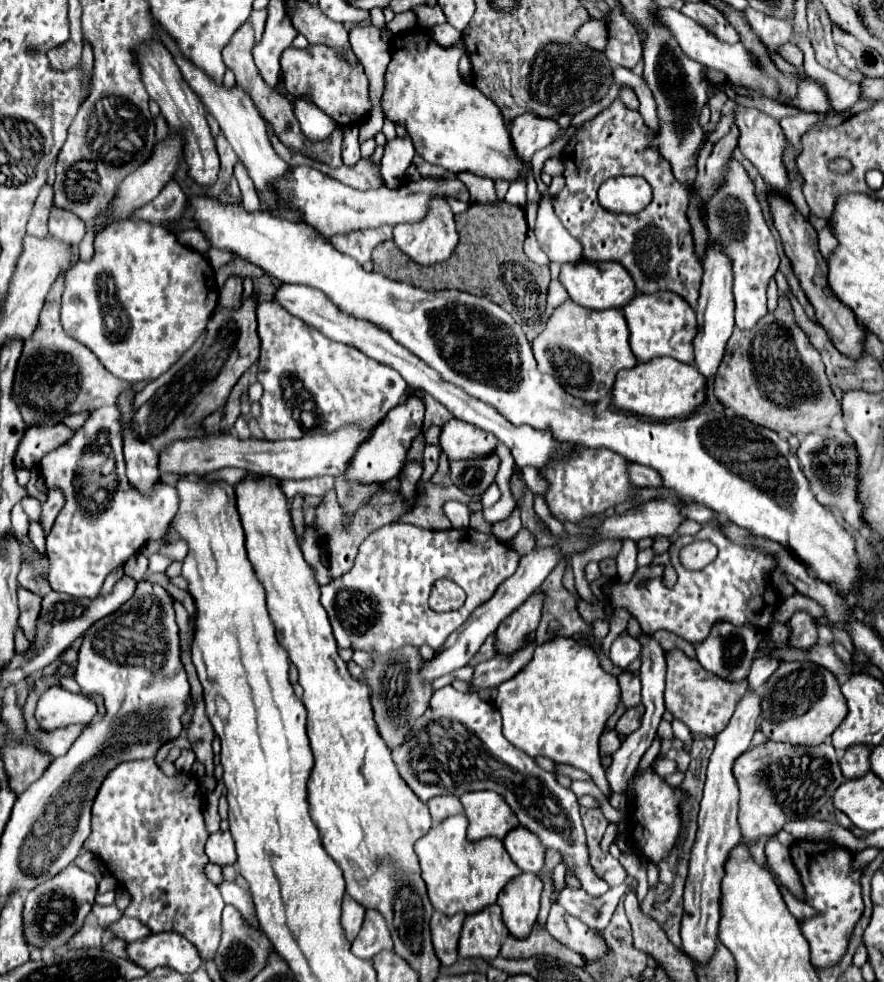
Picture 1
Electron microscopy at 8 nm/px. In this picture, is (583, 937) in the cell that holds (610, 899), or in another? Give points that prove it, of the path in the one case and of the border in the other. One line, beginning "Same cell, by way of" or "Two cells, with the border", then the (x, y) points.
Two cells, with the border (552, 903), (559, 904), (562, 908), (566, 909), (568, 914), (582, 920), (588, 928), (600, 933)

